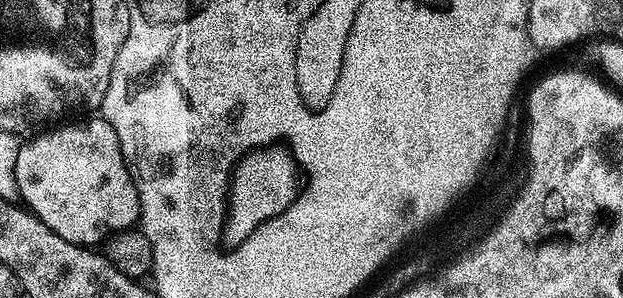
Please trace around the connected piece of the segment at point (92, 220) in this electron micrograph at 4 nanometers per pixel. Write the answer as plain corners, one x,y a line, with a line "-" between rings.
104,117
68,121
63,125
45,129
21,142
16,162
16,190
23,206
33,215
50,225
50,229
54,229
58,237
66,237
66,241
76,243
80,247
95,248
109,237
133,230
140,221
140,194
135,181
132,180
132,169
122,153
120,132

